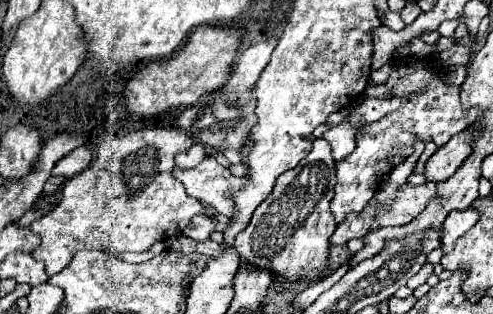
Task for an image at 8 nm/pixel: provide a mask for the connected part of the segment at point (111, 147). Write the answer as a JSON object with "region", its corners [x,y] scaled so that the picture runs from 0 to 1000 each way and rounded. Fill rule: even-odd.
{"region":[[[294,408],[249,439],[209,446],[185,529],[132,586],[120,656],[63,713],[63,732],[83,752],[83,777],[67,796],[67,822],[91,834],[91,866],[108,879],[144,834],[156,796],[193,790],[229,815],[245,803],[298,803],[314,771],[331,771],[355,745],[367,745],[391,688],[416,682],[416,656],[400,631],[379,624],[375,592],[347,554],[355,529],[355,490],[375,484],[387,465],[391,439],[363,408]]]}

